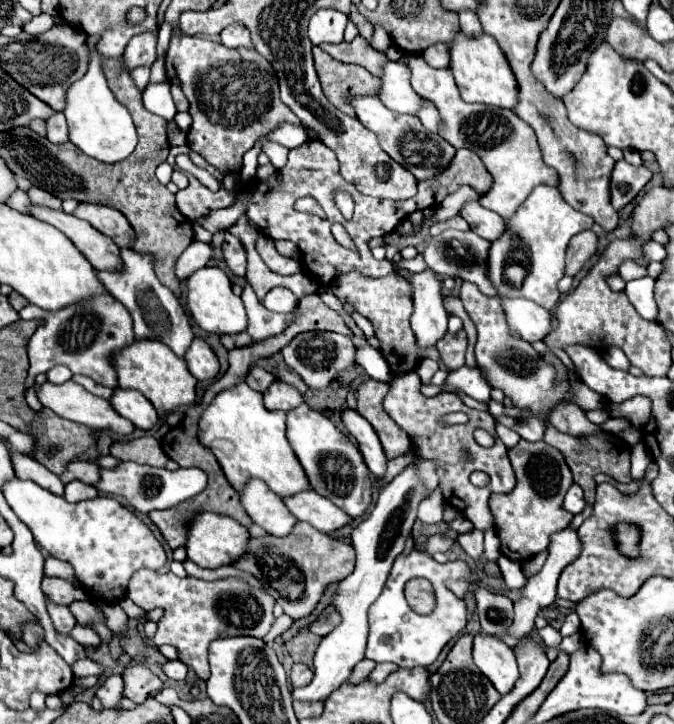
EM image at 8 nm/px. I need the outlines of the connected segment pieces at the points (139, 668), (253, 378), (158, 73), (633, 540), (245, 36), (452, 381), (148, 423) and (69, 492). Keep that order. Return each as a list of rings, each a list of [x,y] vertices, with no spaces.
[[[130,665],[122,677],[126,683],[124,695],[134,703],[144,703],[148,695],[152,695],[163,686],[163,682],[144,665]]]
[[[254,365],[254,367],[250,369],[250,375],[248,375],[246,383],[248,383],[254,391],[264,393],[272,383],[276,383],[276,377],[274,377],[270,371],[266,371],[266,369],[262,369],[262,367]]]
[[[158,57],[158,61],[152,65],[152,75],[150,75],[150,83],[160,83],[160,81],[166,81],[164,57]]]
[[[618,525],[614,529],[614,535],[618,539],[618,549],[624,555],[638,555],[638,541],[640,533],[632,525]]]
[[[238,21],[228,25],[222,33],[220,33],[220,43],[230,47],[230,49],[238,49],[238,47],[246,47],[246,49],[254,49],[250,31]]]
[[[462,367],[462,369],[450,371],[446,387],[448,387],[448,391],[460,389],[480,403],[490,403],[490,385],[482,379],[478,367],[474,367],[474,369]]]
[[[116,389],[116,397],[112,397],[110,403],[124,419],[132,421],[138,429],[148,431],[158,423],[156,409],[152,407],[152,403],[142,393]]]
[[[78,479],[70,481],[70,483],[66,485],[66,493],[64,493],[66,501],[70,501],[70,503],[82,501],[82,499],[94,499],[96,495],[98,495],[98,491],[96,491],[94,485],[88,485],[88,483],[78,481]]]

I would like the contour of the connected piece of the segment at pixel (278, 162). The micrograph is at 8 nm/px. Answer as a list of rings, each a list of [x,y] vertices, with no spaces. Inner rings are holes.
[[[264,141],[264,153],[270,157],[270,163],[274,165],[274,169],[282,169],[288,161],[288,149],[278,143]]]

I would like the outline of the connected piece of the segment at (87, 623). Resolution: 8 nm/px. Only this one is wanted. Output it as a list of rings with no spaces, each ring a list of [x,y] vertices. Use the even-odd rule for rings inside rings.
[[[74,601],[68,607],[70,607],[70,611],[72,611],[78,625],[94,629],[100,635],[102,643],[110,643],[112,631],[108,629],[106,617],[104,617],[104,613],[100,611],[98,605],[94,605],[92,601]]]

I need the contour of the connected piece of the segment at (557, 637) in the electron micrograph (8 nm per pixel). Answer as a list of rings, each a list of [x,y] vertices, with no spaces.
[[[546,625],[544,629],[540,629],[540,637],[544,639],[544,643],[550,647],[550,649],[556,649],[560,643],[562,643],[562,635],[558,629]]]

